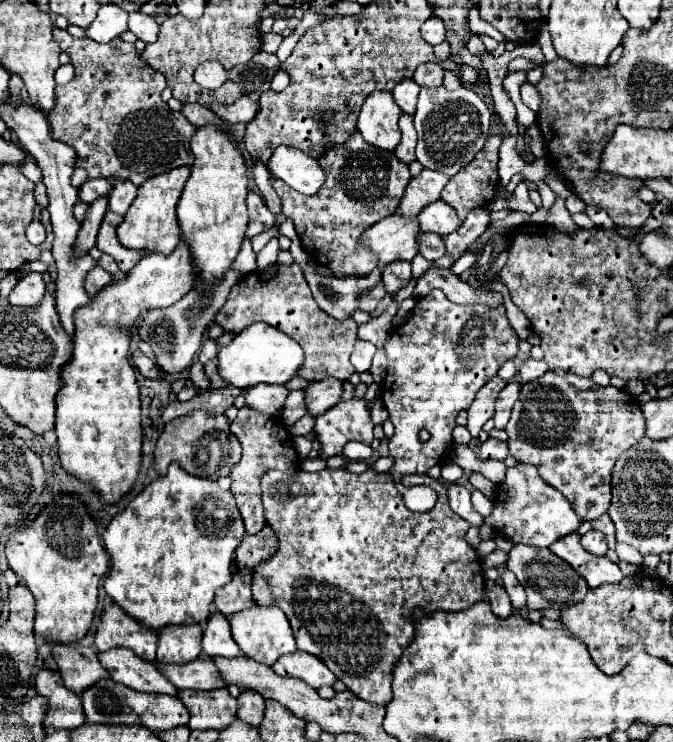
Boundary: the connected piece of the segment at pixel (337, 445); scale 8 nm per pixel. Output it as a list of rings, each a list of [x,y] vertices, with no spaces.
[[[366,400],[338,402],[332,410],[320,414],[314,422],[314,434],[320,442],[320,458],[342,454],[350,440],[372,444],[374,422],[370,420]]]

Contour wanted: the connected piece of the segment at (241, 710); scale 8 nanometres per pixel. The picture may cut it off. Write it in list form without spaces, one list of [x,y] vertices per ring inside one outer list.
[[[244,690],[238,696],[238,718],[246,724],[260,726],[260,722],[264,718],[264,702],[266,700],[258,692]]]

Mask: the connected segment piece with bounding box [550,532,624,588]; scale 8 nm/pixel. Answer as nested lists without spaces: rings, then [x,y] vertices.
[[[572,532],[572,534],[556,540],[550,546],[550,550],[558,558],[566,560],[588,582],[590,588],[596,588],[602,584],[616,584],[624,578],[618,564],[610,562],[606,556],[596,556],[596,554],[586,552],[580,544],[578,532]]]

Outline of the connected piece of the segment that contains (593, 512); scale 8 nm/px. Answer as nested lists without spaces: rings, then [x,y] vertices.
[[[548,372],[536,382],[528,382],[522,386],[520,398],[512,408],[506,432],[510,454],[518,462],[534,464],[544,482],[548,482],[566,496],[580,520],[596,520],[610,506],[610,474],[616,458],[620,458],[624,450],[636,446],[636,442],[646,432],[646,424],[636,398],[630,396],[626,390],[612,384],[598,386],[592,378],[582,378],[576,374]]]

